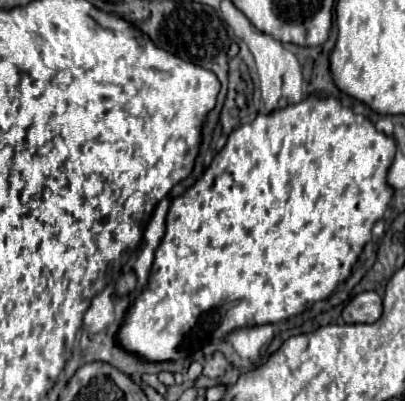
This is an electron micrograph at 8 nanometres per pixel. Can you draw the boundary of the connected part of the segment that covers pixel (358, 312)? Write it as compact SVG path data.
M374 291L356 295L342 311L346 323L376 323L382 315L382 297Z

